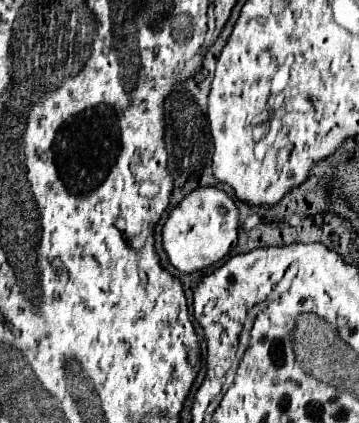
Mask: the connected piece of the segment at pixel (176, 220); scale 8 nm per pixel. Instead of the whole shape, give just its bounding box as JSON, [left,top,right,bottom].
[162,186,238,272]

